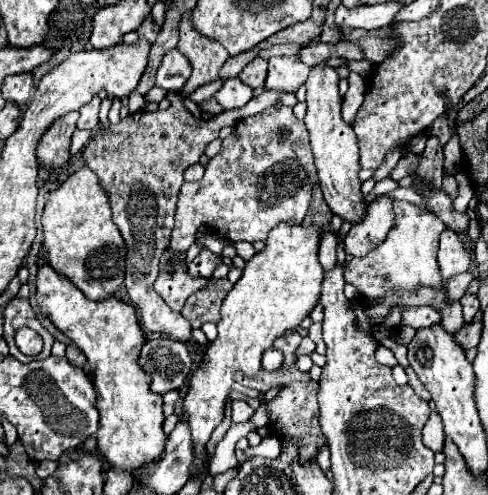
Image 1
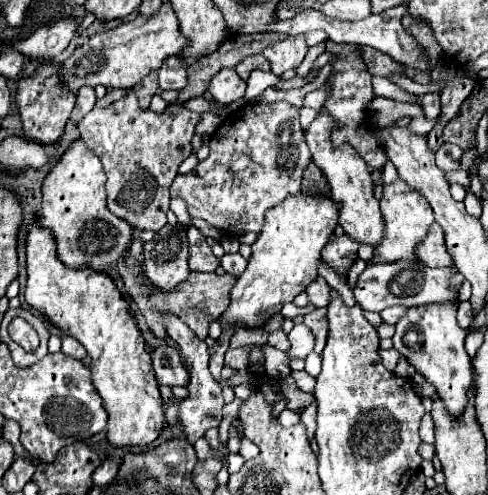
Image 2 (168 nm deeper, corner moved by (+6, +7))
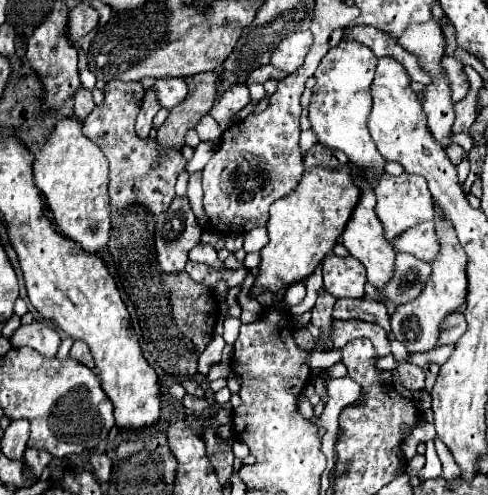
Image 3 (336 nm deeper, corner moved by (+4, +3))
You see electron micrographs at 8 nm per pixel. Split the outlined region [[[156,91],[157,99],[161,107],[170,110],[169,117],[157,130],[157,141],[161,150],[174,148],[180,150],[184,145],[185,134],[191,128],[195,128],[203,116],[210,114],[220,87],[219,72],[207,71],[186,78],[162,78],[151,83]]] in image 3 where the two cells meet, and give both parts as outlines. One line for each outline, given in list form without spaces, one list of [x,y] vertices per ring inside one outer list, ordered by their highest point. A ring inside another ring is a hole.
[[[216,70],[186,77],[185,81],[188,86],[185,100],[170,109],[169,117],[156,129],[161,150],[180,150],[184,145],[185,134],[195,128],[203,116],[210,114],[218,96],[220,74]]]
[[[185,78],[156,79],[151,85],[156,91],[160,106],[168,110],[182,103],[188,93]]]

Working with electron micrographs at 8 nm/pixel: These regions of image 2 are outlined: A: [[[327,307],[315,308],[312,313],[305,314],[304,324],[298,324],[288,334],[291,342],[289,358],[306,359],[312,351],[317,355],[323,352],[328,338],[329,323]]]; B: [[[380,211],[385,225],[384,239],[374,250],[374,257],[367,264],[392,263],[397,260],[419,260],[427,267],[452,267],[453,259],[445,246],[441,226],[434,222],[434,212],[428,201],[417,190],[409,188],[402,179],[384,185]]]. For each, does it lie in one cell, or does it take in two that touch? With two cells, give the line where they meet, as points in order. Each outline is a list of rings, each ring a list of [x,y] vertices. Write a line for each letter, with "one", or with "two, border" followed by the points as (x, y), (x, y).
A: two, border (303, 324), (311, 331), (315, 339), (314, 350)
B: two, border (434, 222), (428, 227), (423, 238), (415, 246), (415, 256), (417, 259)

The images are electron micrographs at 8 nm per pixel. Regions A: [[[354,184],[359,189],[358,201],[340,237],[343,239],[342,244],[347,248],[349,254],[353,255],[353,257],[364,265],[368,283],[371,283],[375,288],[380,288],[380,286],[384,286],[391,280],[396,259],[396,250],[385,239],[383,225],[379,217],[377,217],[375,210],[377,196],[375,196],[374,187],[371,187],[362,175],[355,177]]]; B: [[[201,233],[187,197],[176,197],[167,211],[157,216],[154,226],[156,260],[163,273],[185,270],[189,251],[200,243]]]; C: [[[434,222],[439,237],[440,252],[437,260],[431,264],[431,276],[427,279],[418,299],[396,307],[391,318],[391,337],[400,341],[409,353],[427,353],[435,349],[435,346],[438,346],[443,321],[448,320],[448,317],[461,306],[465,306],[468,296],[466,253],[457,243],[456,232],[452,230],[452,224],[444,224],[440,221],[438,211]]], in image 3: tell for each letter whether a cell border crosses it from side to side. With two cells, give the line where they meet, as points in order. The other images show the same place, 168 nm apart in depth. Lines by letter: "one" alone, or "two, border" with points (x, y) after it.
A: one
B: one
C: one

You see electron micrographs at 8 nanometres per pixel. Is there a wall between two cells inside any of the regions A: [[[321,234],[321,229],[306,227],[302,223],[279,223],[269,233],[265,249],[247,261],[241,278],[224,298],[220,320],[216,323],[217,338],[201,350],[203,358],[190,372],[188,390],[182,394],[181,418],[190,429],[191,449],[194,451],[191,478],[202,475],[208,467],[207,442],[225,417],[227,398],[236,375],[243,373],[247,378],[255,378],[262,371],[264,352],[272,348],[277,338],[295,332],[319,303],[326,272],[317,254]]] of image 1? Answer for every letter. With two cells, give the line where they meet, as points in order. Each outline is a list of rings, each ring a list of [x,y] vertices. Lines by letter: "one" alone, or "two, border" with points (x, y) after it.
A: one

